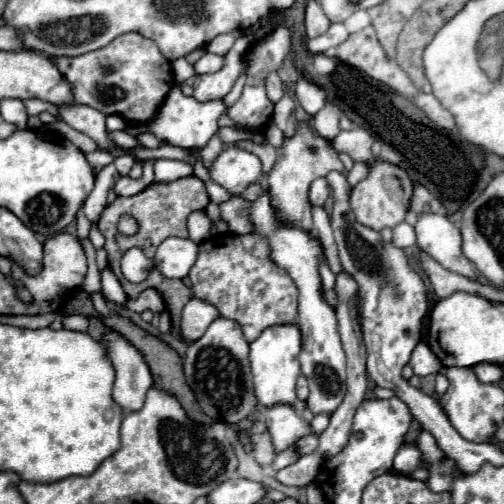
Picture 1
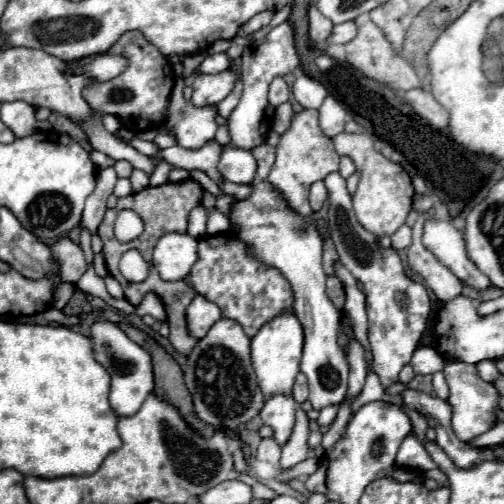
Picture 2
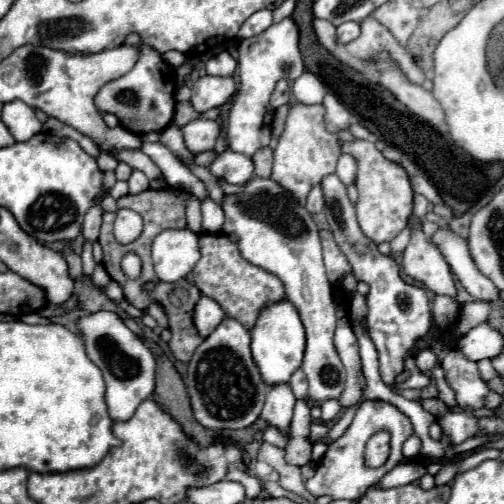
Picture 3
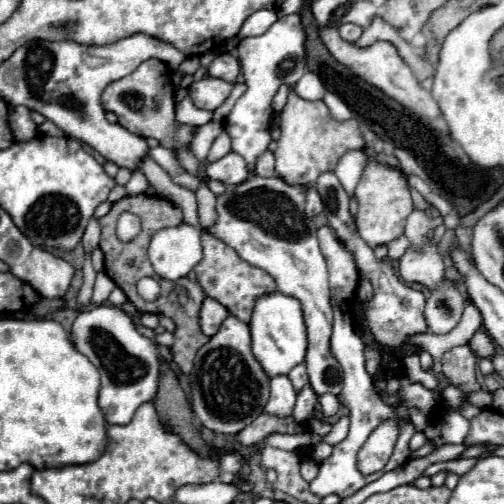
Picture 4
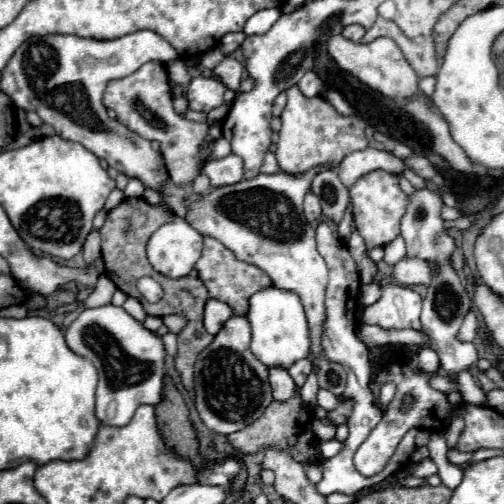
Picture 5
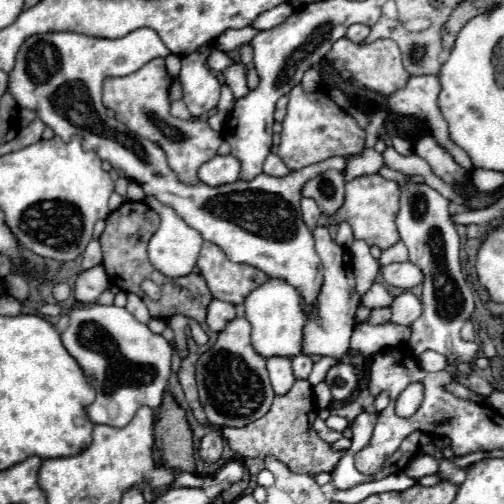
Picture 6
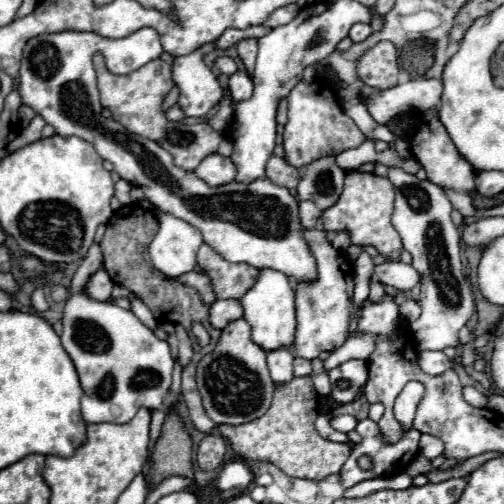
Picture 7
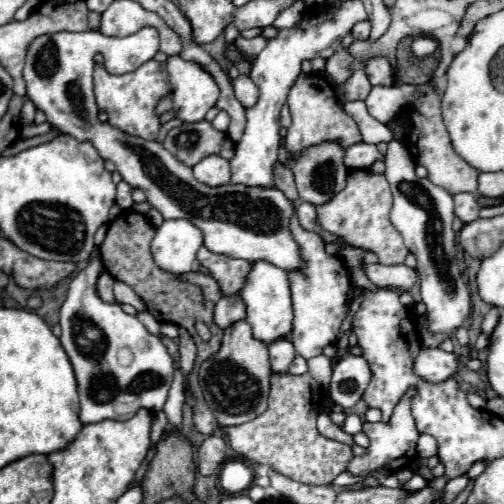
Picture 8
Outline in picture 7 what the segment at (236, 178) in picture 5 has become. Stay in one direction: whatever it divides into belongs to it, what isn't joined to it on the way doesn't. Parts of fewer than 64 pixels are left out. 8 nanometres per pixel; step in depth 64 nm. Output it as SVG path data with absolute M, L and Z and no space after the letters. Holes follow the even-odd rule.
M212 154L202 160L202 164L194 170L194 174L204 180L208 186L220 186L228 184L236 176L236 166L230 158L224 158L220 154Z

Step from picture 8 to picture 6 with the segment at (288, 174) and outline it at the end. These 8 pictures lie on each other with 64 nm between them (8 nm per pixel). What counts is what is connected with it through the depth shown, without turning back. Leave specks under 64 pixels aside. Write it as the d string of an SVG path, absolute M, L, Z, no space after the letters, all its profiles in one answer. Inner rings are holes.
M271 152L264 162L263 172L270 176L286 176L290 170L286 168L286 164L278 158L277 154Z

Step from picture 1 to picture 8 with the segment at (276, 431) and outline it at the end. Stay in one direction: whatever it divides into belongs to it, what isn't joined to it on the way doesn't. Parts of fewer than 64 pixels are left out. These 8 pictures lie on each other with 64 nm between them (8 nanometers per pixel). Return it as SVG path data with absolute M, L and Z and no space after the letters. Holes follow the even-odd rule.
M282 338L282 340L276 340L268 346L270 350L270 366L272 366L272 372L274 374L288 374L288 368L296 356L294 352L294 346L288 338Z

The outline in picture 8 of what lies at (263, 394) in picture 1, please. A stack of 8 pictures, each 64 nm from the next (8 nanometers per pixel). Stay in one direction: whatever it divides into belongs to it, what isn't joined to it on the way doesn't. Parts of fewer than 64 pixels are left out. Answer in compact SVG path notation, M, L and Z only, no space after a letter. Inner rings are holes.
M268 262L252 264L252 272L246 280L246 286L240 292L246 304L246 322L252 326L252 334L256 340L264 344L272 344L280 338L288 338L292 332L292 298L290 298L290 282L288 274L282 268L276 268Z

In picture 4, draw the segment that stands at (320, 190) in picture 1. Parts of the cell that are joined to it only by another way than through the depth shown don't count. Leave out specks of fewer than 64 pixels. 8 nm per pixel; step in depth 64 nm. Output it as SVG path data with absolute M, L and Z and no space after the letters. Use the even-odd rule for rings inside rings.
M308 188L308 192L306 192L306 212L308 212L308 218L314 218L316 214L320 214L322 208L324 208L324 204L322 204L322 198L320 198L318 190L316 188Z

